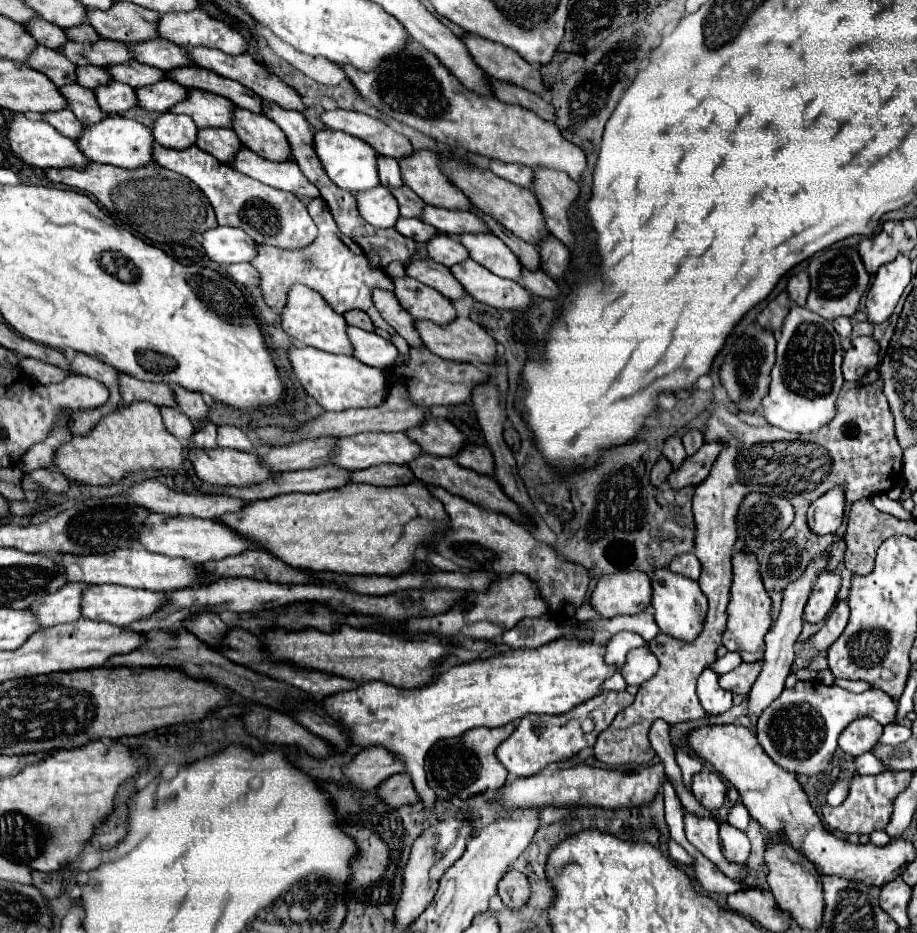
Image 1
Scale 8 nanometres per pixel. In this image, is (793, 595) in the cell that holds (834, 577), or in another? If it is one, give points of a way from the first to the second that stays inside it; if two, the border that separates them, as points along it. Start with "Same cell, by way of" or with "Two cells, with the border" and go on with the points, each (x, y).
Two cells, with the border (805, 620), (804, 610), (808, 598), (810, 598), (810, 594), (812, 593), (813, 587), (816, 585), (818, 576), (825, 572)

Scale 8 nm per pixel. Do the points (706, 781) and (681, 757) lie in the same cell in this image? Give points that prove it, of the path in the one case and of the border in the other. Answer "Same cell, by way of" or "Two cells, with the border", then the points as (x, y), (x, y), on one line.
Two cells, with the border (691, 789), (692, 778), (697, 773), (700, 773), (703, 769)

